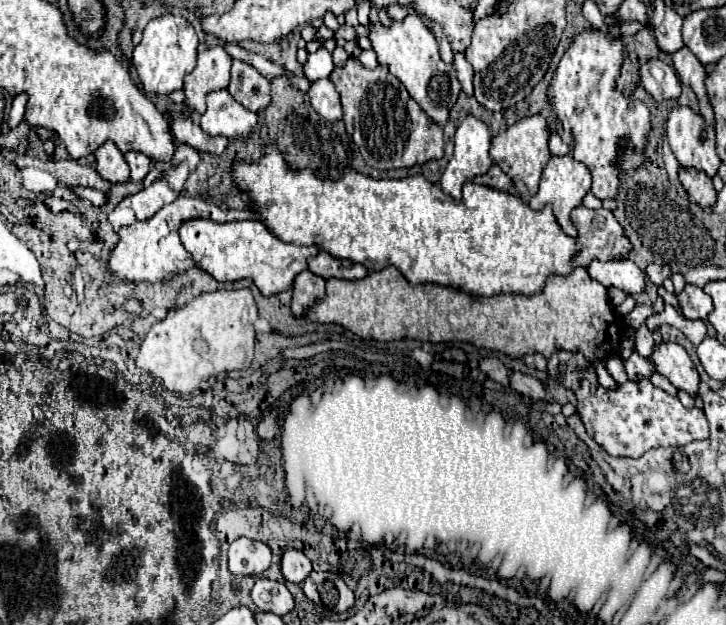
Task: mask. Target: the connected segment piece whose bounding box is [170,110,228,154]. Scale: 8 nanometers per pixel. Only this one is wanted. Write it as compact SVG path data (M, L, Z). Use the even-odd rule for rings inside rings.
M170 112L170 134L174 136L176 142L190 144L192 148L200 152L210 152L210 154L222 154L228 138L226 136L210 136L200 128L198 118L194 118L190 112Z

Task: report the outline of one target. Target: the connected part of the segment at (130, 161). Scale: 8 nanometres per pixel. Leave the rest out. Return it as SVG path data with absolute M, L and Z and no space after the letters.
M126 152L126 154L124 154L124 160L126 160L126 164L130 166L130 180L132 180L132 182L144 180L144 176L148 174L150 158L144 156L142 152Z

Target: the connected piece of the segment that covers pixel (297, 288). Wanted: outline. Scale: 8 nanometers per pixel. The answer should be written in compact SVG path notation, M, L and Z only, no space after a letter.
M304 270L294 280L290 308L292 312L296 312L296 316L300 316L322 296L324 296L324 278L312 274L310 270Z

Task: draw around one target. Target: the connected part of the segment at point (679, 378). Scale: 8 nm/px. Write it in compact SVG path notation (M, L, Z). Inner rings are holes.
M660 342L654 346L650 360L656 366L656 372L666 376L676 388L686 390L690 396L698 392L698 372L688 356L688 352L676 342Z

